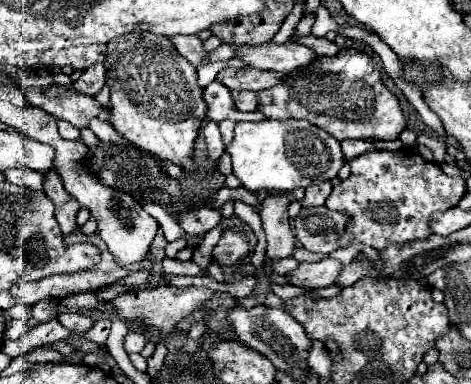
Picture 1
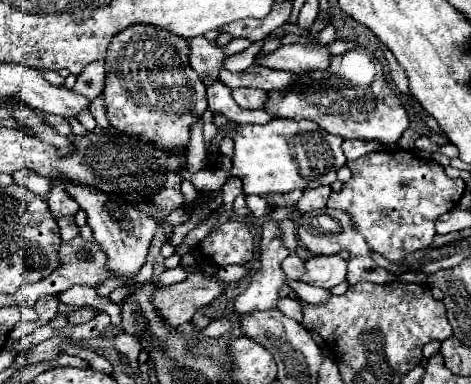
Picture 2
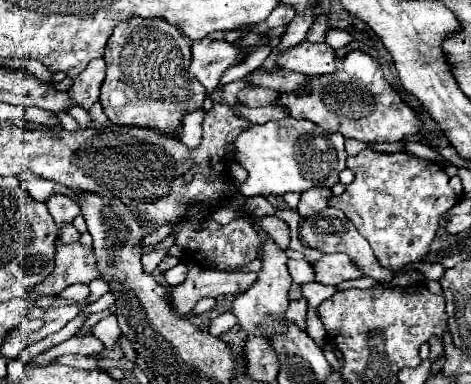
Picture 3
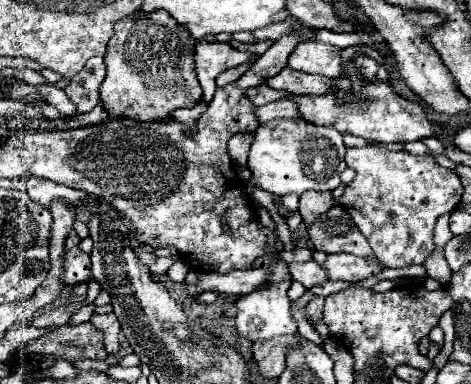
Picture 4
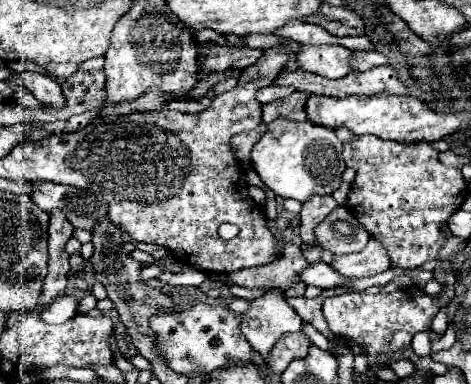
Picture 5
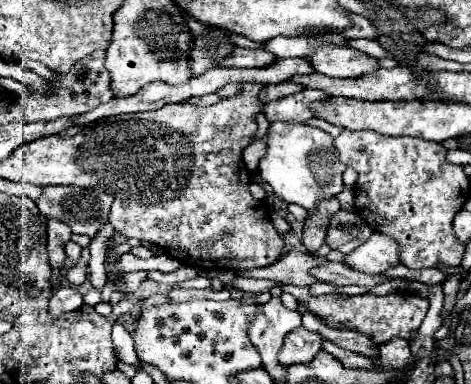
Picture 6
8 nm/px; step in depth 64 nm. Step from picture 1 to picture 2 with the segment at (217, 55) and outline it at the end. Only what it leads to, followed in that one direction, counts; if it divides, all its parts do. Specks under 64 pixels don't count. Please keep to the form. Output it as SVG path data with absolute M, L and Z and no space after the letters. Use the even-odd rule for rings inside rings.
M234 38L234 40L230 40L230 42L224 46L224 52L228 52L228 56L232 56L232 54L238 54L238 52L246 50L248 46L250 46L250 42L248 42L248 40Z

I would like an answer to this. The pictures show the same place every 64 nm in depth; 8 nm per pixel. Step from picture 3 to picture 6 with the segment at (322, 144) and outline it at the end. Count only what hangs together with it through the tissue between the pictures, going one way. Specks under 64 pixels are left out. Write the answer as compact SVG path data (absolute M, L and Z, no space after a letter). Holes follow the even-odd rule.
M272 122L266 138L266 154L260 158L258 172L264 182L268 182L276 196L286 202L300 204L306 210L314 210L316 202L322 198L336 196L342 192L342 172L346 166L336 158L332 136L320 128L308 124L288 124Z

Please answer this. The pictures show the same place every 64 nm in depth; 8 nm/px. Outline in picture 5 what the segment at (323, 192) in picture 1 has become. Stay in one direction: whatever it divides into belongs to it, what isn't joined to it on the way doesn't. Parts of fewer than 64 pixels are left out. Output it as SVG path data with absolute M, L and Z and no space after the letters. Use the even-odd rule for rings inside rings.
M314 196L312 200L308 200L308 204L302 204L302 212L300 212L300 236L306 244L314 244L314 226L320 224L320 220L324 220L334 208L336 208L336 200L332 196Z

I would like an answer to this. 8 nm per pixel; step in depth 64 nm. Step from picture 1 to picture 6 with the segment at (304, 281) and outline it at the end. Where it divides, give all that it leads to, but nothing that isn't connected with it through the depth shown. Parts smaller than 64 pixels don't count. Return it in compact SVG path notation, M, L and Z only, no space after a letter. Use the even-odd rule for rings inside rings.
M374 232L368 242L364 242L356 252L344 258L344 264L356 272L382 274L390 266L398 266L398 246L392 238Z

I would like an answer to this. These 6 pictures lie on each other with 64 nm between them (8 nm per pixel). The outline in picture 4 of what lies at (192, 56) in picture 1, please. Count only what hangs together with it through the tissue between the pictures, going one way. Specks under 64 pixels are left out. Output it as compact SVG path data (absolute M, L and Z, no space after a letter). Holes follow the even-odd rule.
M196 42L194 46L194 72L204 90L204 102L210 104L216 92L216 76L226 70L240 66L250 60L250 52L240 52L228 42Z

